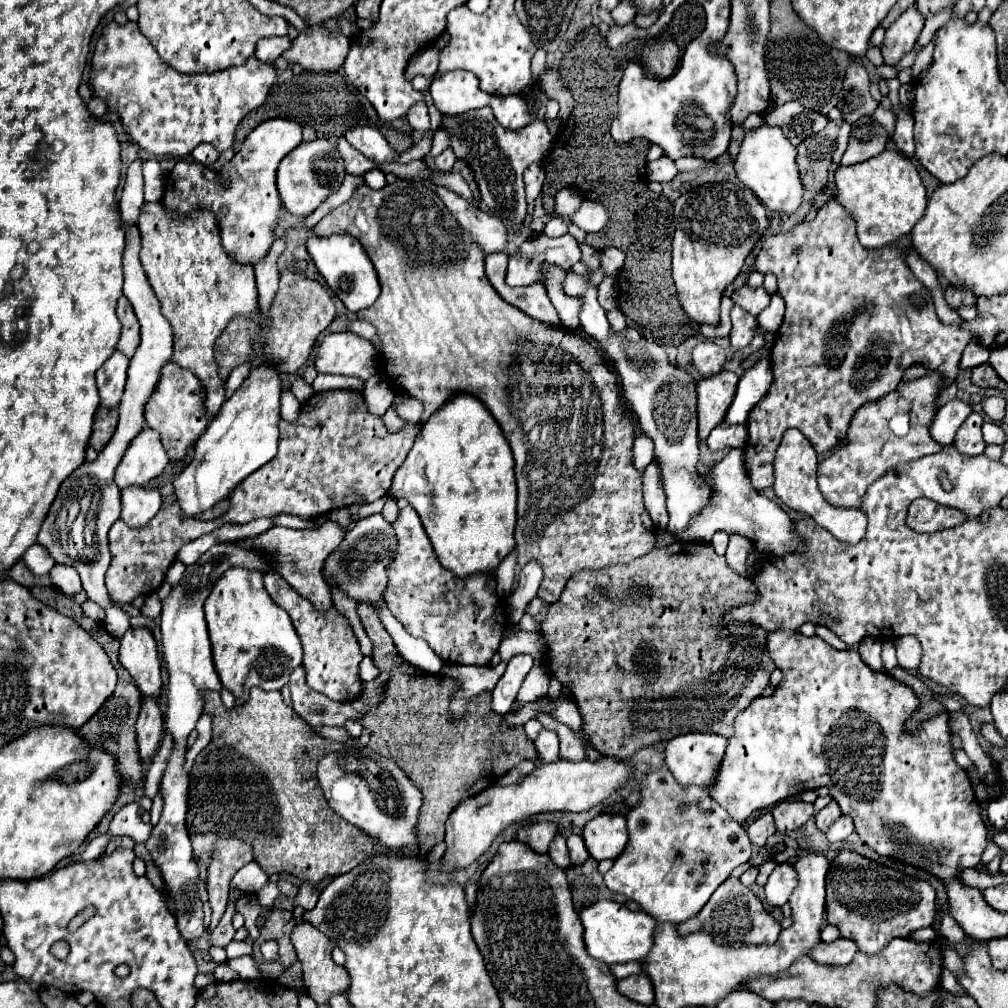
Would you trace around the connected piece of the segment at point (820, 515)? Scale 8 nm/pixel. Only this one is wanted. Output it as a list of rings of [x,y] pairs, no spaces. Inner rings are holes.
[[[797,430],[785,432],[785,436],[777,448],[773,490],[783,504],[787,504],[791,510],[811,516],[821,528],[825,528],[827,532],[831,532],[837,540],[841,540],[845,544],[855,544],[865,534],[867,516],[863,514],[863,510],[833,506],[819,492],[819,488],[817,488],[817,454],[815,454],[813,446],[809,444],[809,440],[805,440],[805,436]]]

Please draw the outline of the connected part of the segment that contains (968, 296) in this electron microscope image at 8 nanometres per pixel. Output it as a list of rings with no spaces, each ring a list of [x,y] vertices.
[[[949,286],[947,290],[945,290],[945,300],[947,300],[947,304],[955,310],[957,306],[975,306],[975,296],[973,296],[973,292],[971,290],[967,290],[967,288],[963,288],[963,286]]]

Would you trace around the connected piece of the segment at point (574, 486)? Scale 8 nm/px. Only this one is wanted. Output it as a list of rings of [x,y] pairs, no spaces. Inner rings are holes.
[[[403,178],[403,180],[387,184],[381,190],[371,190],[369,186],[361,184],[355,190],[355,194],[353,194],[353,198],[349,202],[345,202],[343,206],[331,210],[315,226],[315,232],[317,232],[317,236],[327,236],[327,234],[351,234],[351,236],[357,236],[361,246],[365,248],[369,260],[373,262],[373,266],[377,270],[377,276],[379,276],[381,294],[375,300],[373,308],[367,308],[367,312],[359,312],[359,316],[363,320],[371,322],[377,328],[377,342],[371,342],[371,344],[379,352],[379,364],[381,364],[379,368],[381,368],[383,376],[387,378],[387,382],[395,390],[407,392],[409,398],[415,398],[415,400],[423,402],[421,422],[427,422],[429,416],[433,412],[437,412],[453,394],[465,392],[465,394],[471,394],[477,400],[481,400],[483,406],[493,414],[493,418],[501,426],[507,442],[511,444],[513,456],[515,456],[515,476],[517,476],[517,488],[519,488],[519,508],[517,508],[517,528],[515,528],[517,566],[523,568],[527,562],[535,560],[543,568],[543,582],[541,582],[539,594],[537,594],[539,598],[543,598],[543,601],[548,604],[553,604],[561,596],[561,592],[563,592],[567,580],[571,578],[571,574],[575,574],[579,570],[599,570],[599,568],[631,562],[631,560],[641,558],[641,556],[645,556],[647,552],[653,550],[653,546],[655,546],[655,524],[651,522],[651,518],[649,518],[649,514],[647,514],[647,510],[643,506],[641,472],[637,472],[633,468],[633,462],[631,462],[633,440],[635,440],[635,424],[633,424],[633,418],[625,412],[625,408],[621,404],[621,392],[619,392],[615,372],[609,368],[609,364],[605,364],[605,360],[601,358],[601,352],[597,350],[597,346],[587,342],[581,336],[581,332],[567,332],[563,326],[543,328],[543,324],[537,324],[537,320],[529,320],[529,316],[525,316],[515,306],[509,306],[497,294],[497,290],[491,286],[491,282],[487,280],[487,274],[485,274],[485,254],[483,254],[483,250],[469,238],[469,234],[463,228],[457,226],[457,222],[447,212],[445,204],[441,204],[441,198],[437,196],[437,192],[433,190],[433,184],[429,180],[405,180]],[[359,208],[367,218],[367,224],[369,224],[367,232],[359,232],[359,228],[355,226],[355,214],[359,212]],[[433,228],[439,228],[439,242],[433,242],[435,240],[433,234],[431,234]],[[453,234],[461,236],[461,250],[459,250],[461,256],[455,258],[455,260],[435,262],[435,254],[445,256],[447,250],[451,248]]]

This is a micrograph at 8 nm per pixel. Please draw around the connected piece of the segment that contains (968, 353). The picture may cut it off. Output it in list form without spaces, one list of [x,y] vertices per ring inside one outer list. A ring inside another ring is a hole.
[[[969,344],[969,348],[965,348],[963,356],[961,356],[961,362],[959,362],[959,368],[963,370],[971,370],[975,366],[981,366],[987,362],[991,352],[985,352],[985,348],[981,348],[981,344]]]

